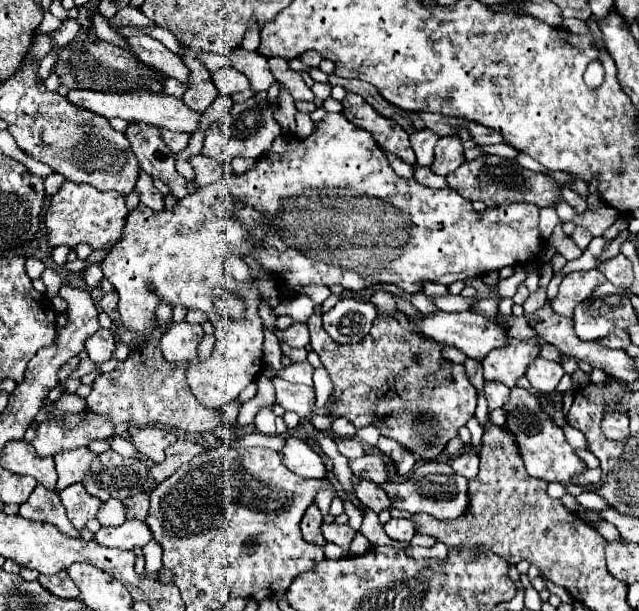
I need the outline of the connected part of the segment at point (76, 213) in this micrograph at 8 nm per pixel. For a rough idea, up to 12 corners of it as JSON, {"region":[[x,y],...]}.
{"region":[[65,181],[45,213],[47,239],[101,249],[123,235],[116,191]]}

